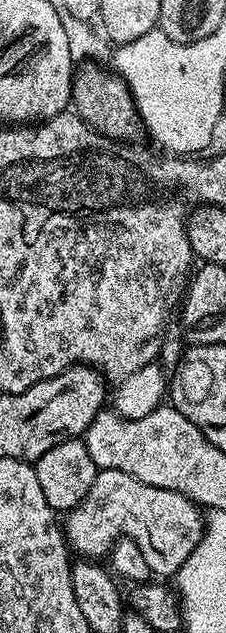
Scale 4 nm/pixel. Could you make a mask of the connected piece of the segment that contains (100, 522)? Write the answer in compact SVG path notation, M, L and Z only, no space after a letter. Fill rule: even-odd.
M112 469L98 471L86 497L64 516L67 545L79 557L105 557L113 549L115 540L127 536L140 546L151 573L158 578L170 578L178 573L188 554L196 550L203 531L203 509L184 494L145 485Z

